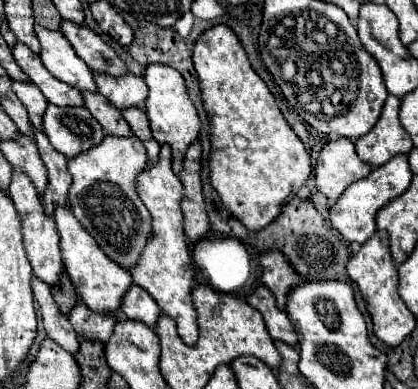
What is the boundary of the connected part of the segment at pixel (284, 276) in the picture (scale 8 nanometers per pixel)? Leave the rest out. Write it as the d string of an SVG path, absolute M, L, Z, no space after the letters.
M271 249L261 257L261 267L263 267L263 275L261 275L263 285L269 287L271 293L275 295L277 307L285 311L287 293L291 287L295 287L299 283L299 275L287 263L285 255L277 249Z

